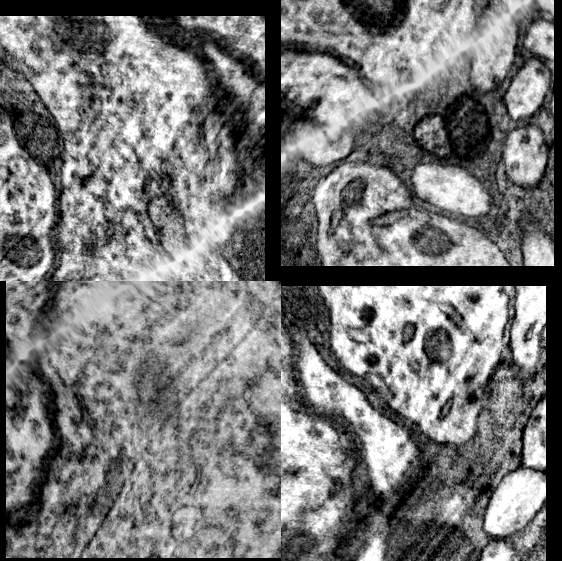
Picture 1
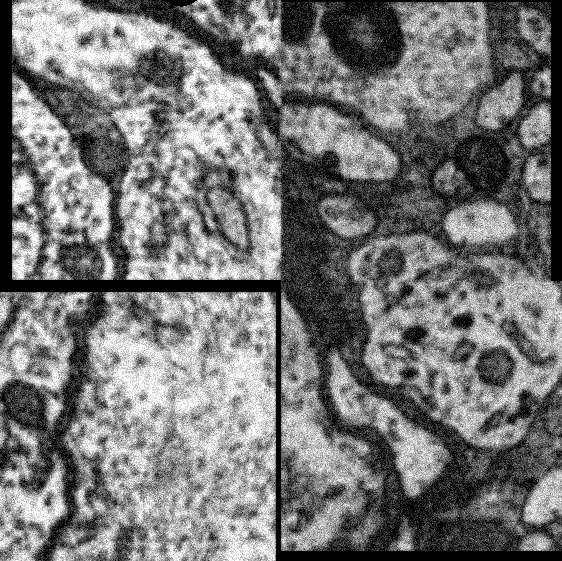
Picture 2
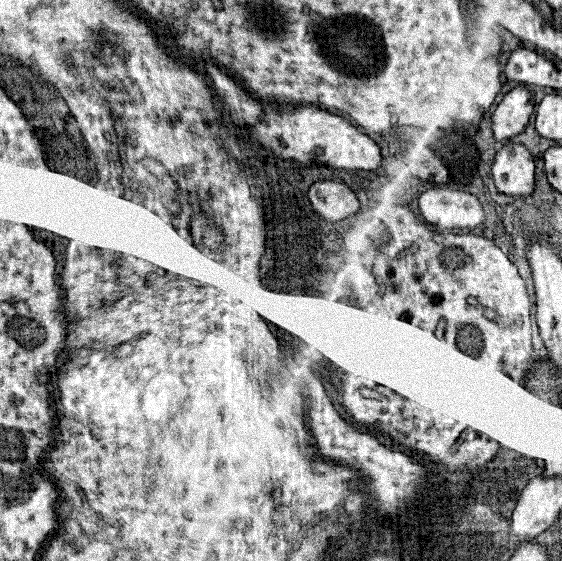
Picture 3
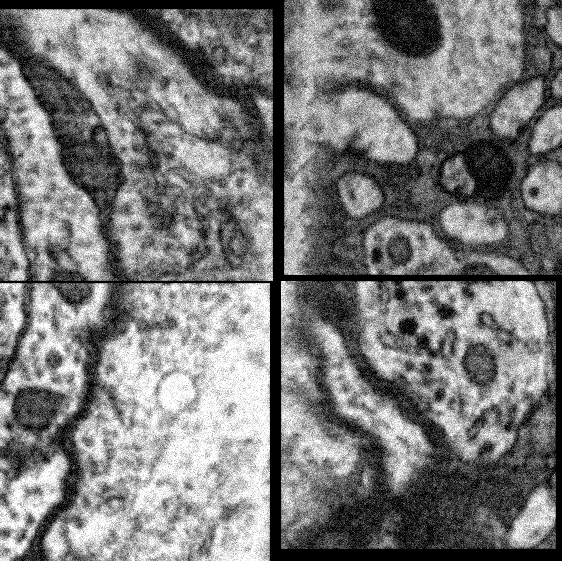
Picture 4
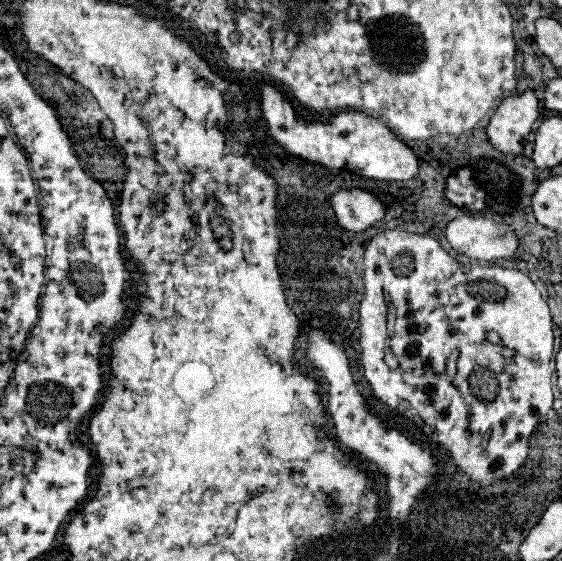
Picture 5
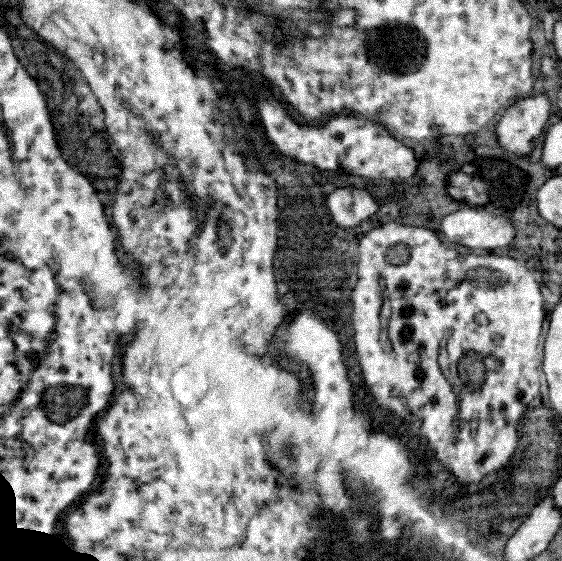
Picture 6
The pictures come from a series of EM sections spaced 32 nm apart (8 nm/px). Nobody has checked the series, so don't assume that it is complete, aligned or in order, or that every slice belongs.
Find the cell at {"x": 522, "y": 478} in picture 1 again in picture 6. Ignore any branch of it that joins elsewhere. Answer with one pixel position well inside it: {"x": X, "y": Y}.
{"x": 536, "y": 534}

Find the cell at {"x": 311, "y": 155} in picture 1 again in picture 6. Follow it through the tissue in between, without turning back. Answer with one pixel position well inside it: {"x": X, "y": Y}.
{"x": 349, "y": 207}

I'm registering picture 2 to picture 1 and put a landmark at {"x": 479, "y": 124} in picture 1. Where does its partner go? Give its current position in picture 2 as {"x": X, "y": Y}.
{"x": 494, "y": 156}

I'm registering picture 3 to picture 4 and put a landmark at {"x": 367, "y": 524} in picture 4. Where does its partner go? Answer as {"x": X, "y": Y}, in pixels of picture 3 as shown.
{"x": 353, "y": 550}

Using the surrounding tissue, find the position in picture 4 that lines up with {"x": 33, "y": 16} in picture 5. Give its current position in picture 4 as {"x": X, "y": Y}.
{"x": 38, "y": 17}

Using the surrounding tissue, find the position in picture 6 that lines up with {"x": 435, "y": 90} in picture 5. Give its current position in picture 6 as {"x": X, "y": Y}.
{"x": 440, "y": 92}

